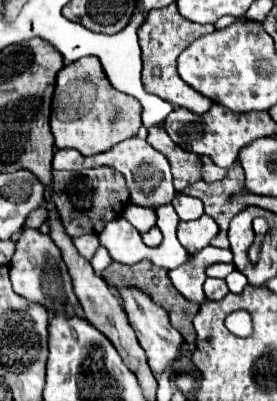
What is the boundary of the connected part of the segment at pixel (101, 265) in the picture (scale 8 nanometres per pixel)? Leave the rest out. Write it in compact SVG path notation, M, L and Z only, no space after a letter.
M100 246L96 251L95 255L91 259L90 263L95 272L102 272L113 260L109 256L107 249Z

